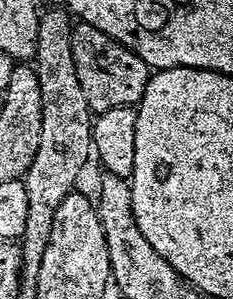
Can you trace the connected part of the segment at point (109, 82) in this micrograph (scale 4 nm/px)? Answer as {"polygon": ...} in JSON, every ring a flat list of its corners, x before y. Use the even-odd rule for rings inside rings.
{"polygon":[[81,21,73,24,70,36,76,81,80,81,80,89,84,89,84,101,88,101,91,112,134,107,142,100,152,69,140,56,100,33,100,29]]}

